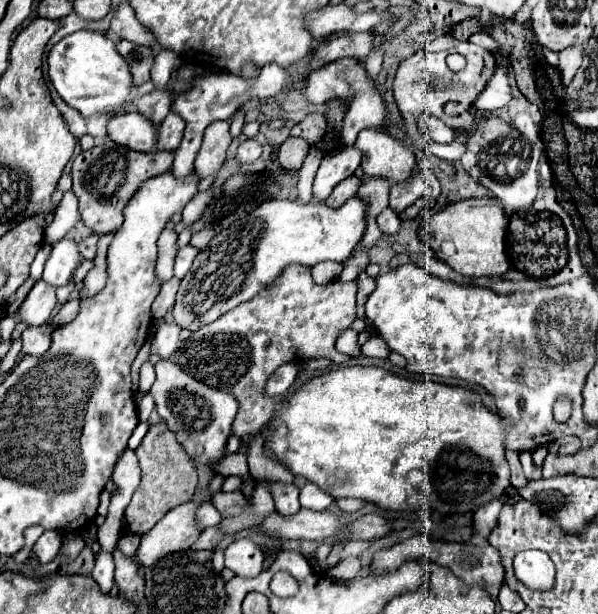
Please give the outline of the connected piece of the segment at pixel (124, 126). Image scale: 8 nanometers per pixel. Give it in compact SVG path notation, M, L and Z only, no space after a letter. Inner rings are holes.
M129 112L129 114L115 114L109 120L109 138L121 146L127 146L137 152L155 152L157 144L157 130L151 120L147 120L139 112Z

